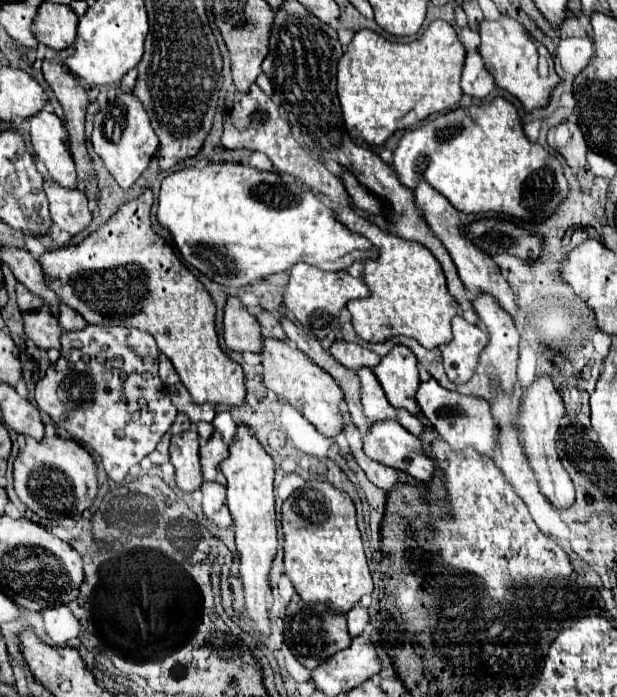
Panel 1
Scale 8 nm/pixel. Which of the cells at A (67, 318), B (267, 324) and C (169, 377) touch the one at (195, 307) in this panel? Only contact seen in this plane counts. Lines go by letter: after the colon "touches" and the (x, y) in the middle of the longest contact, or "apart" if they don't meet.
A: touches (74, 310)
B: apart
C: touches (173, 365)

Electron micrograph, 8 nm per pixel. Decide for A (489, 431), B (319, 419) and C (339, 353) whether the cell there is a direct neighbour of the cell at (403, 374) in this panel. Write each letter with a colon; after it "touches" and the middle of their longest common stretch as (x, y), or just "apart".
A: touches (416, 397)
B: apart
C: touches (377, 363)

